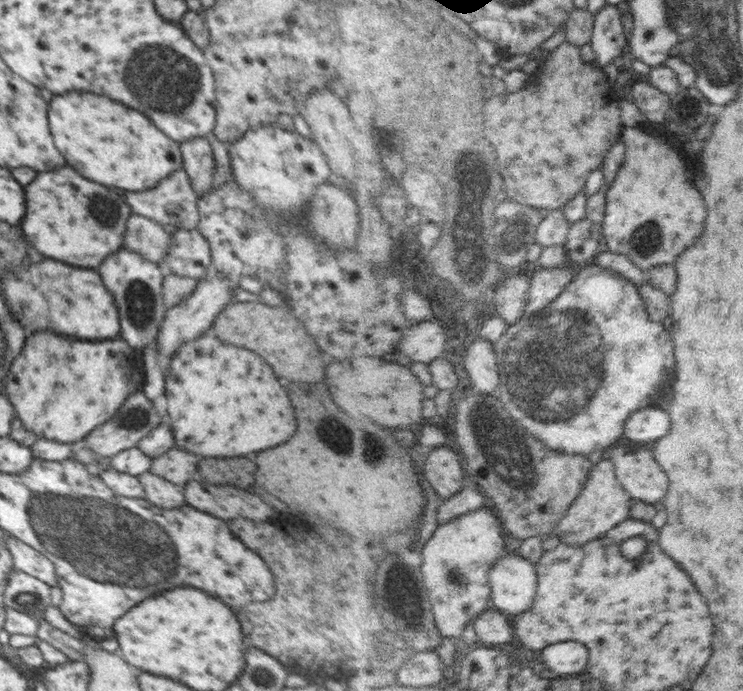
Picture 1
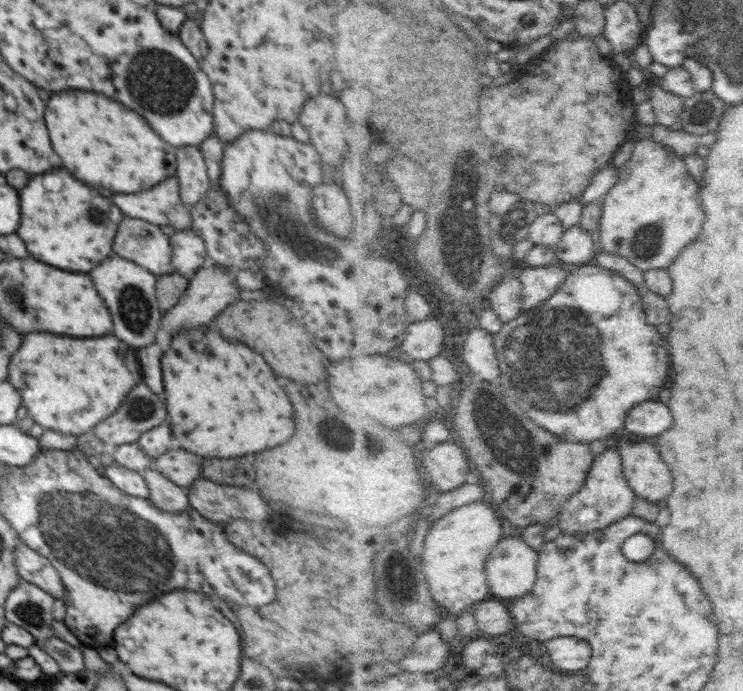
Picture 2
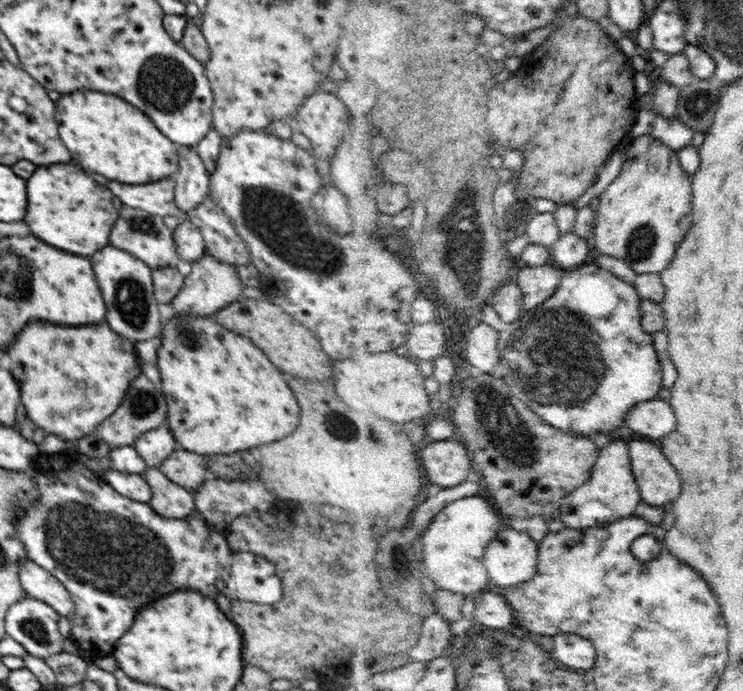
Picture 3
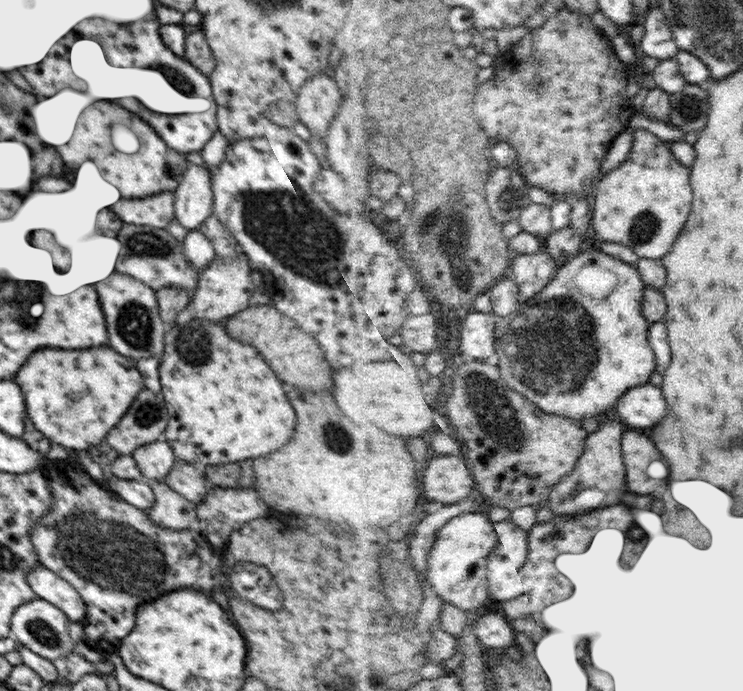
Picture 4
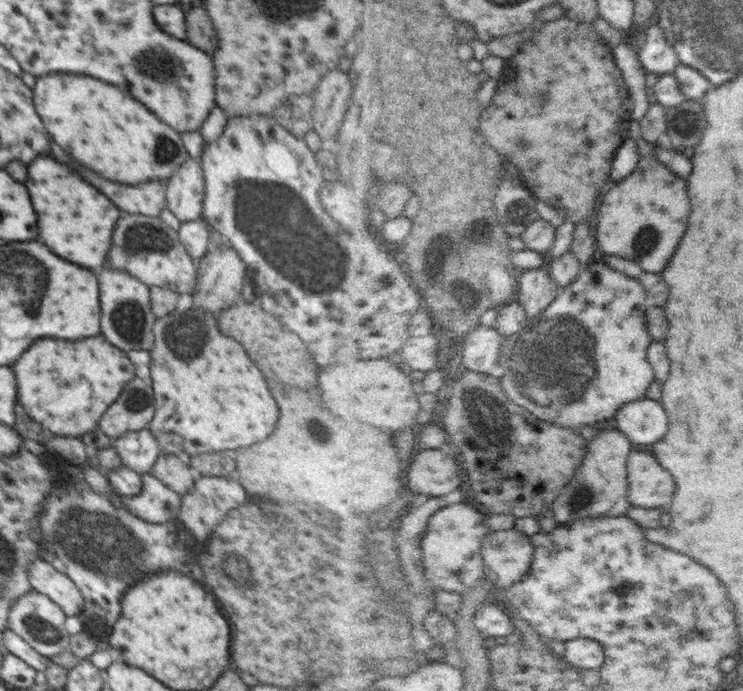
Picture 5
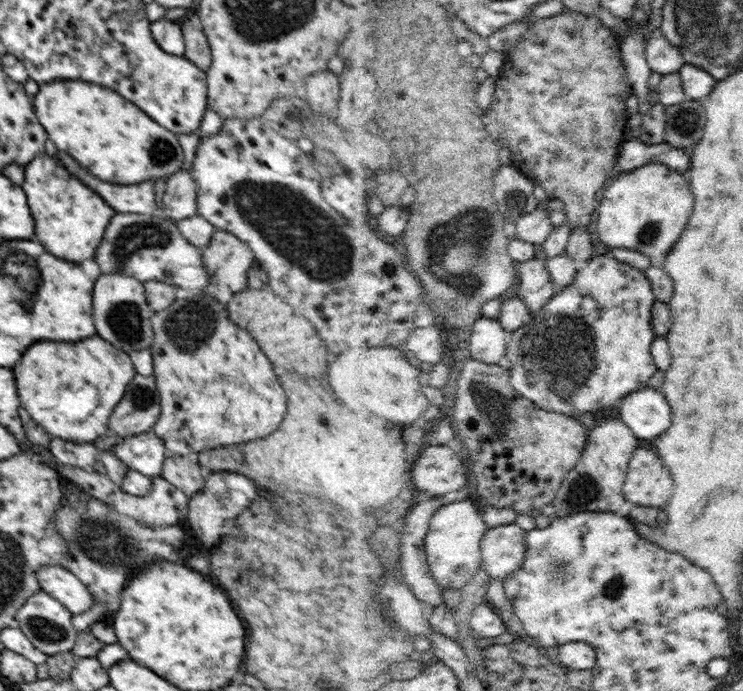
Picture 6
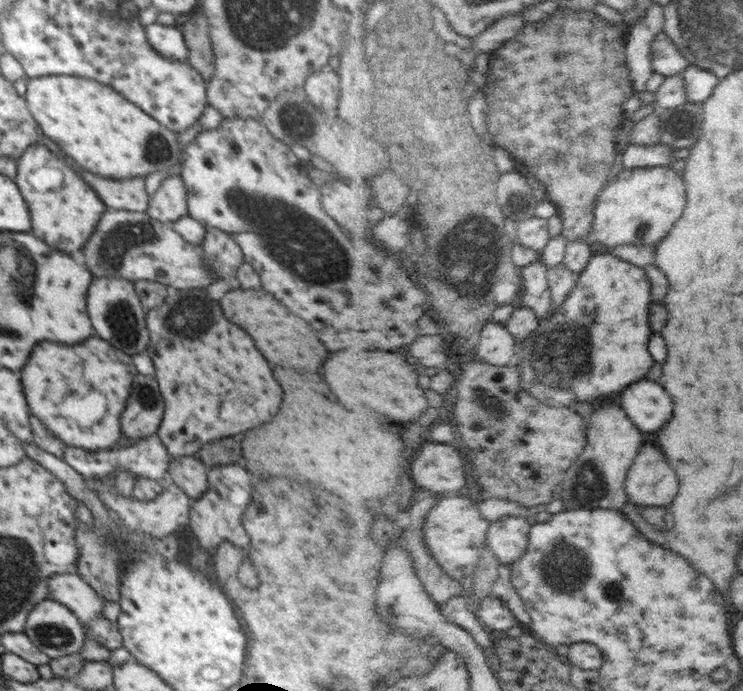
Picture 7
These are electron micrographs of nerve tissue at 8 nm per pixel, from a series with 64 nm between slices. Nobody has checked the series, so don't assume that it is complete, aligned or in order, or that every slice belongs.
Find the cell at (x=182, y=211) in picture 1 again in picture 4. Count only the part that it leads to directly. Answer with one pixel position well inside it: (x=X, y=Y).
(x=158, y=211)

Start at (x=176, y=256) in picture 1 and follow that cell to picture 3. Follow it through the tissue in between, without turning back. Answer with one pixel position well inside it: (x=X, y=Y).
(x=189, y=240)

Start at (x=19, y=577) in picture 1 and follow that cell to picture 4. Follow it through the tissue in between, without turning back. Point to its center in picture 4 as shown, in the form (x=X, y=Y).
(x=41, y=626)

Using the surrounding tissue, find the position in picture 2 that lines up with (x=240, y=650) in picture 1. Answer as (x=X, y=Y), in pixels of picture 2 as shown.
(x=235, y=658)

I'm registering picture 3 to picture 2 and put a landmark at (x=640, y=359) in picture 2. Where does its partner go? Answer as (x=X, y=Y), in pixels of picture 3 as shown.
(x=639, y=362)

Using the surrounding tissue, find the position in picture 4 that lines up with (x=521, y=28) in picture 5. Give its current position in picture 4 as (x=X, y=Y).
(x=518, y=14)

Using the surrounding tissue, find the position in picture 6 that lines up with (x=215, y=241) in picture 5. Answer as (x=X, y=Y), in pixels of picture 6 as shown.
(x=217, y=234)

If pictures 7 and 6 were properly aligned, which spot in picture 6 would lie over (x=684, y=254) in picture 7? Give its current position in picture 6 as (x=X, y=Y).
(x=692, y=257)

